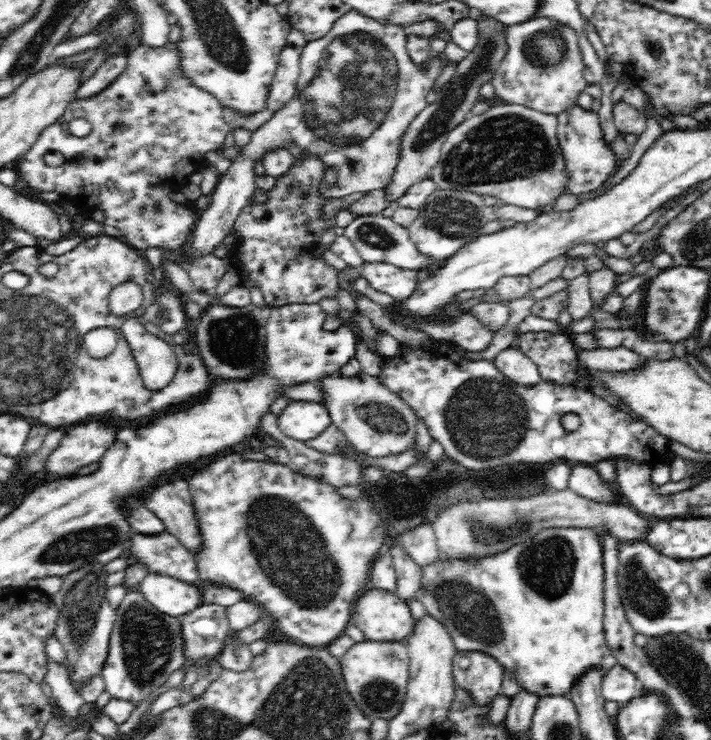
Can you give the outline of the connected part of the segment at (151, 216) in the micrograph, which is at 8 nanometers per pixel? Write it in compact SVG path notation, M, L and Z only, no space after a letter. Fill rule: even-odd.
M142 41L137 48L130 50L128 53L127 67L124 72L121 72L103 91L98 94L77 98L73 100L62 113L60 118L56 119L53 125L47 126L36 142L30 147L30 150L18 162L15 164L15 169L19 174L19 178L24 180L25 184L32 190L32 192L37 193L41 190L44 192L56 192L59 194L60 200L71 203L77 208L77 212L80 214L87 215L90 211L95 209L100 209L104 214L103 223L108 226L114 226L121 232L121 239L124 243L127 243L130 247L134 247L142 255L146 250L150 248L159 248L162 251L174 252L174 250L180 250L180 248L185 249L186 244L189 242L190 236L192 235L195 223L199 219L200 211L196 210L192 204L180 204L174 201L170 196L176 191L180 191L182 186L189 184L190 176L195 172L203 170L208 164L207 155L212 152L216 152L224 144L226 144L231 137L231 129L224 117L222 117L222 110L224 110L224 105L209 92L199 89L191 89L189 80L181 76L179 72L179 55L178 46L176 43L172 45L162 45L162 46L150 46L148 43ZM76 118L82 118L90 124L90 132L86 136L76 136L70 131L70 122L76 120ZM47 154L62 154L64 157L64 162L58 166L52 166L46 162ZM77 160L80 160L80 165L74 165Z

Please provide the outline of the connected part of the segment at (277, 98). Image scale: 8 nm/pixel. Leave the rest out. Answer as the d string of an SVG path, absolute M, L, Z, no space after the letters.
M294 28L290 30L265 102L265 108L273 113L280 110L296 94L297 80L301 71L301 52L306 43L303 32Z

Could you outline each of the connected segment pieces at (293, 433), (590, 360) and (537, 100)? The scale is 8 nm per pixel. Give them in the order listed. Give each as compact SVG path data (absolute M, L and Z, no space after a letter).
M291 401L278 416L282 435L298 441L316 438L330 426L330 414L319 402Z
M617 346L612 350L597 349L579 350L581 365L583 368L600 372L636 371L645 366L647 359L636 354L634 350L628 350L624 346Z
M535 17L527 22L508 27L506 38L508 54L504 56L504 60L500 62L499 71L492 78L492 84L497 93L496 100L522 105L555 116L576 104L580 92L589 85L584 77L584 58L578 45L581 38L576 29L550 18Z

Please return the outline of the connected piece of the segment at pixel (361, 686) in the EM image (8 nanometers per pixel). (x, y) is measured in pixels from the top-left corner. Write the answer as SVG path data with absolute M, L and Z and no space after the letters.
M356 642L340 656L340 672L344 674L344 684L350 698L371 722L378 719L390 721L400 714L410 674L407 646L403 642Z

